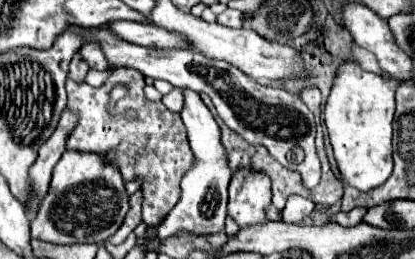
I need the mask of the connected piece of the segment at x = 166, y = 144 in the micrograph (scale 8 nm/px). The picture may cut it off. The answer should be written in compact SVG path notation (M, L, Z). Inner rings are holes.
M114 69L114 73L108 77L108 81L102 87L90 87L86 83L74 83L74 81L66 81L66 91L68 91L68 111L72 111L78 121L76 127L70 131L70 135L66 137L66 149L76 149L82 153L96 153L100 157L104 157L110 165L114 165L122 175L138 175L140 183L140 191L144 195L144 209L142 209L142 219L146 223L160 223L164 215L168 215L168 211L174 207L174 203L178 203L180 199L180 179L184 177L184 173L194 165L194 155L190 151L190 143L186 137L186 127L180 119L178 113L168 111L162 103L154 103L148 101L144 97L144 75L134 71L134 69ZM116 83L128 83L130 93L120 99L114 105L114 111L108 111L108 99L110 99L110 89ZM124 109L134 109L138 113L136 121L126 121L122 117Z

